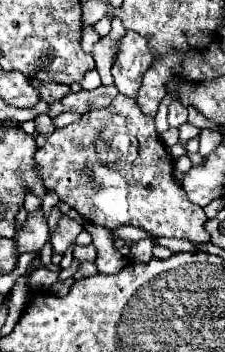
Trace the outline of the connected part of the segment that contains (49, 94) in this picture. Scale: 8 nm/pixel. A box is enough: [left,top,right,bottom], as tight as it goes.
[35,82,69,104]

